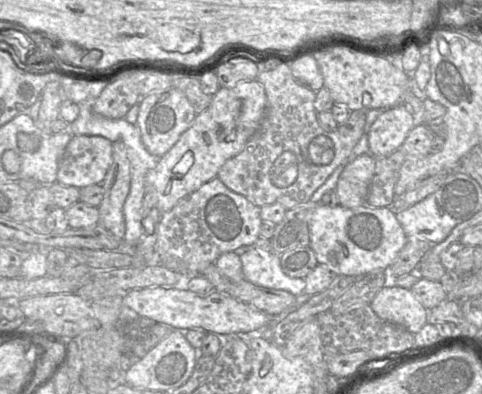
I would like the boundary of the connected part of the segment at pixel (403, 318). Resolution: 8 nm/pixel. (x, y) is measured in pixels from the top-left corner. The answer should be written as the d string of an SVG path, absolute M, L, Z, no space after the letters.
M384 286L375 295L370 306L381 319L413 334L419 332L428 322L428 310L408 288Z

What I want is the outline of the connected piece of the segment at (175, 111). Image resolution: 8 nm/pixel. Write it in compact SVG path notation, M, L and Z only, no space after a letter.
M177 88L156 91L144 96L139 101L137 126L142 142L154 156L162 157L179 140L180 136L191 127L197 113L186 95Z

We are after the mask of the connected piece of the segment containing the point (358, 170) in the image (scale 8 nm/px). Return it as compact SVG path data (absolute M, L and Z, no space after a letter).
M371 154L360 155L346 163L335 188L340 205L350 209L365 205L374 173L375 157Z

